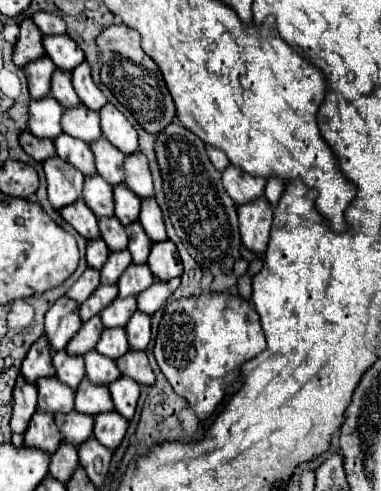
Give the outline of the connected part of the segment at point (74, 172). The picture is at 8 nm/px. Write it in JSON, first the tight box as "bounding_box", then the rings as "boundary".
{"bounding_box":[43,156,83,210],"boundary":[[[59,156],[47,158],[43,162],[45,176],[47,176],[47,192],[49,202],[55,210],[61,210],[69,202],[75,202],[81,198],[83,190],[83,174],[69,162],[63,162]]]}

